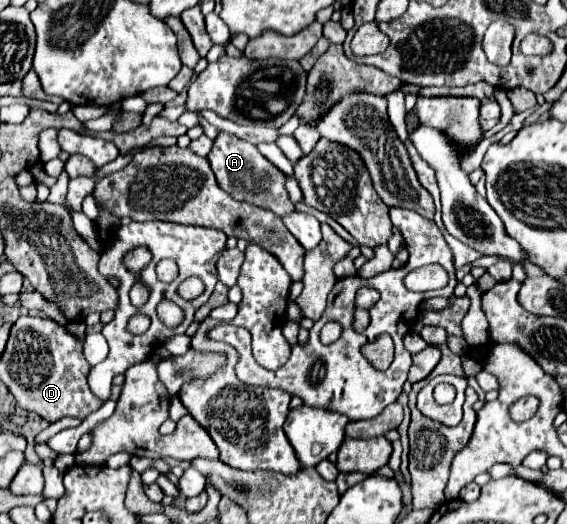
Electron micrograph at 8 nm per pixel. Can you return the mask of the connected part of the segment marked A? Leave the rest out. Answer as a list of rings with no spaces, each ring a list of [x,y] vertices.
[[[219,133],[211,153],[207,155],[211,169],[217,177],[217,183],[223,191],[227,191],[231,197],[237,197],[239,201],[249,201],[259,207],[267,207],[275,211],[277,215],[288,215],[295,210],[295,205],[289,199],[285,191],[286,175],[283,175],[279,169],[275,169],[255,145],[241,141],[239,137],[233,137],[229,133]]]

